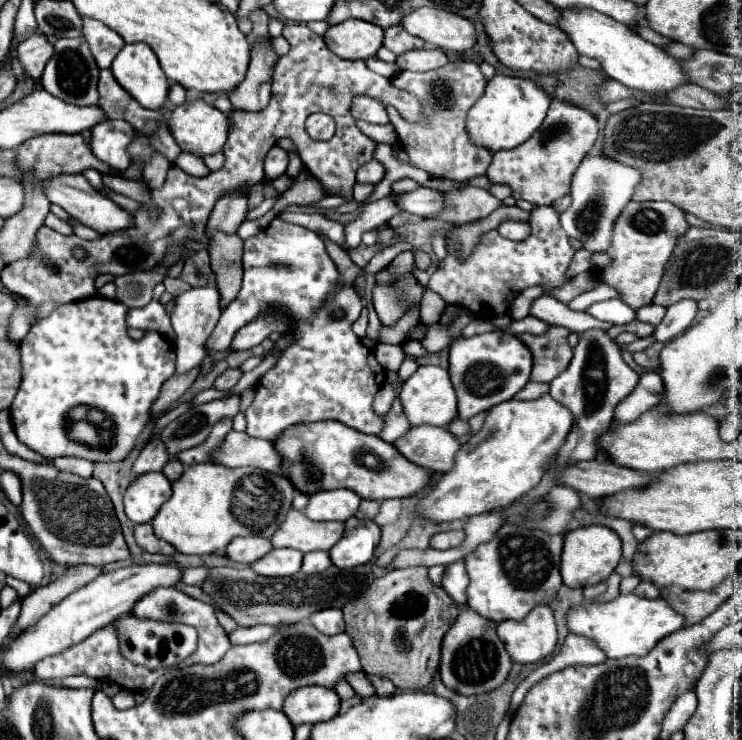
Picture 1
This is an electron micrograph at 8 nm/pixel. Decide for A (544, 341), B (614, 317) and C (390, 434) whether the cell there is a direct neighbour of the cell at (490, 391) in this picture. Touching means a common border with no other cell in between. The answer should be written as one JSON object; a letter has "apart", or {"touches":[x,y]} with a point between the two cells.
{"A":{"touches":[531,355]},"B":"apart","C":"apart"}

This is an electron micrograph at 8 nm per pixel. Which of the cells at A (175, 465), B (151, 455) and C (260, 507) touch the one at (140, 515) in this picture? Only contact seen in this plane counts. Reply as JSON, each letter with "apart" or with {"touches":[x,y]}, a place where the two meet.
{"A":{"touches":[165,477]},"B":{"touches":[147,471]},"C":{"touches":[163,502]}}

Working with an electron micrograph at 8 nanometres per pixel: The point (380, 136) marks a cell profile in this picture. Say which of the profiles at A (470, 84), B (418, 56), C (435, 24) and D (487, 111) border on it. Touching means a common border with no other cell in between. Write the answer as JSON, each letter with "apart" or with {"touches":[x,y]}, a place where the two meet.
{"A":{"touches":[396,132]},"B":"apart","C":"apart","D":"apart"}

